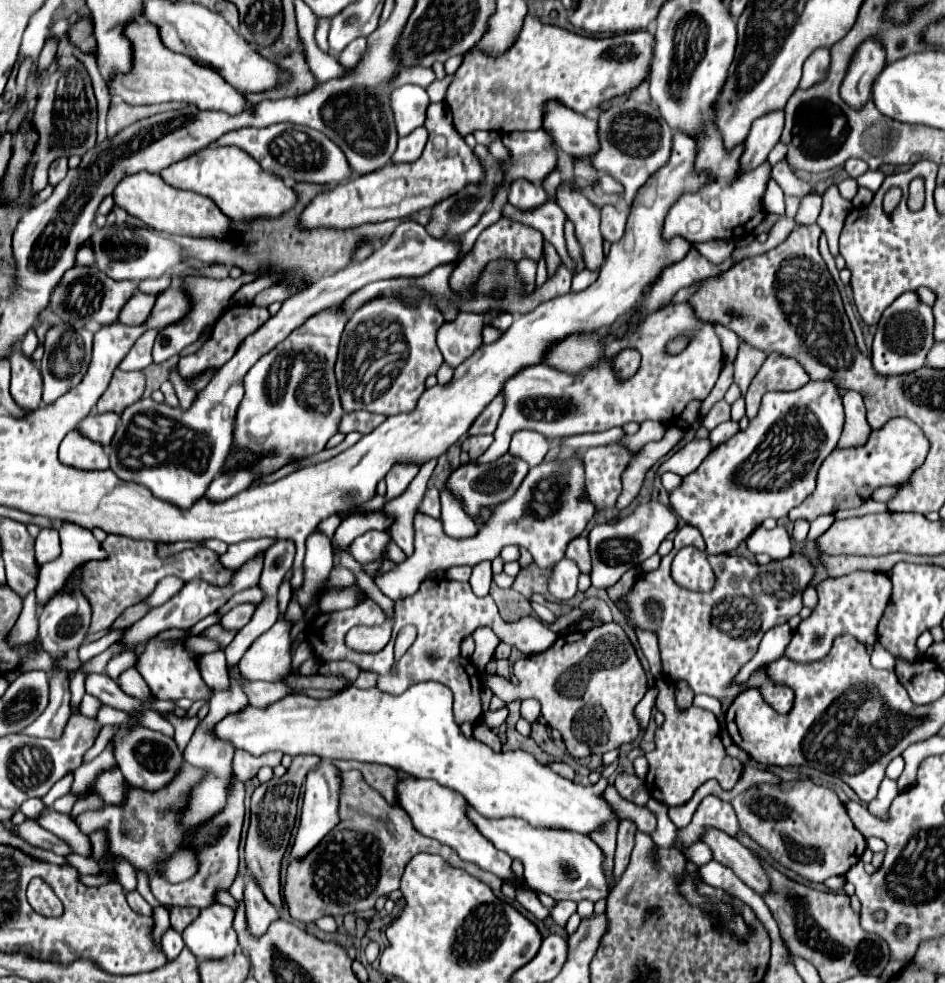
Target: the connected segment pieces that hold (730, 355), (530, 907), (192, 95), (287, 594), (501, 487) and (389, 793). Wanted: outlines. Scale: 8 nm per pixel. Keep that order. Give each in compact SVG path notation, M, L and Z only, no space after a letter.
M720 323L714 325L714 331L716 331L716 335L718 335L720 341L722 341L723 354L726 355L726 359L732 363L734 357L736 357L736 347L738 347L738 343L740 343L738 335L736 335L732 329L728 329L728 327L720 325Z
M522 889L522 891L518 891L516 893L516 899L518 899L518 903L528 911L528 913L532 913L536 919L540 919L540 921L544 921L548 915L550 915L550 909L546 909L540 901L538 901L538 897L536 897L536 893L532 891L532 889Z
M136 21L130 25L128 39L134 41L134 55L136 55L136 65L128 77L118 77L110 85L110 95L120 97L122 101L130 105L154 105L154 103L168 103L168 101L178 101L178 103L188 103L198 107L200 111L224 111L228 115L244 113L252 109L252 103L244 97L244 93L232 89L214 69L208 69L208 65L200 65L192 61L190 57L176 53L168 49L162 43L160 31L156 25L148 21Z
M288 579L282 581L278 597L280 597L280 615L282 615L286 611L286 607L288 607L288 603L290 603L290 597L292 597L292 585L290 585Z
M506 453L498 461L488 463L488 465L476 465L474 461L470 461L468 465L460 465L456 471L452 471L450 479L446 481L446 487L458 499L462 499L462 507L468 515L478 515L482 505L498 505L506 501L508 497L512 497L512 493L518 489L526 473L528 473L528 465L522 459Z
M336 761L336 765L342 771L348 769L358 769L370 787L374 787L382 797L386 797L388 803L396 805L398 803L398 793L396 793L396 783L398 783L398 773L392 767L386 765L376 765L376 763L362 763L362 761Z

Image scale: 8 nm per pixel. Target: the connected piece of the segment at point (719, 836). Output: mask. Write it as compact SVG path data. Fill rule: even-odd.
M706 827L702 833L702 843L710 847L714 861L732 869L756 893L764 893L768 889L768 877L764 869L760 867L758 859L738 839L726 835L720 829Z

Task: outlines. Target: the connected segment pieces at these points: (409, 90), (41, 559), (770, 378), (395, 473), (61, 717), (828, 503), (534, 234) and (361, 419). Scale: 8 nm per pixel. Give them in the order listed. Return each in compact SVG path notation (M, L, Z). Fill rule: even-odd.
M402 85L394 89L390 103L392 103L392 113L394 113L398 133L410 133L416 127L424 125L430 99L422 87Z
M52 521L50 527L40 527L40 533L36 537L36 561L40 565L58 559L60 555L60 533L58 533L56 521Z
M772 353L754 377L746 393L746 417L754 419L760 407L760 399L768 391L794 391L810 381L804 367L790 357Z
M400 465L396 469L392 469L392 473L388 473L386 477L386 483L388 483L388 493L386 493L386 499L392 499L392 497L398 497L408 485L410 481L416 477L420 467L416 465Z
M54 671L50 679L50 703L46 711L32 723L24 733L30 737L48 737L60 739L64 735L64 727L70 719L70 691L66 671Z
M894 417L884 427L872 429L864 445L836 447L820 465L814 493L788 513L790 521L806 519L812 523L820 515L832 515L840 509L852 509L866 503L878 487L904 483L926 459L928 439L910 419Z
M502 217L500 221L496 221L494 225L486 227L486 229L480 233L480 237L476 239L474 247L472 247L472 249L466 253L466 257L456 265L456 269L454 269L452 277L450 277L450 285L452 285L454 289L464 289L464 285L470 285L470 283L478 277L480 269L482 269L488 261L498 259L498 257L510 257L510 259L514 259L514 261L520 261L522 257L534 257L534 259L538 261L540 249L542 249L542 233L540 233L540 231Z
M350 411L344 417L344 423L340 425L340 431L346 435L350 431L358 431L362 435L370 433L376 425L380 425L386 419L386 415L370 413L370 411Z

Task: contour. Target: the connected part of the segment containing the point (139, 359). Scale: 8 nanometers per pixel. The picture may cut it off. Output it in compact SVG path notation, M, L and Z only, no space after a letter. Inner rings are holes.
M150 329L144 333L132 347L132 371L140 371L152 363L152 343L158 329Z

